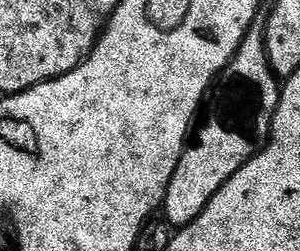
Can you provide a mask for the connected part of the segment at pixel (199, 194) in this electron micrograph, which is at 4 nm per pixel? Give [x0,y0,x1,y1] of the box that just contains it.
[164,24,280,228]

